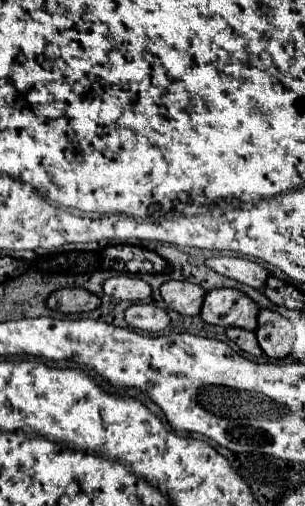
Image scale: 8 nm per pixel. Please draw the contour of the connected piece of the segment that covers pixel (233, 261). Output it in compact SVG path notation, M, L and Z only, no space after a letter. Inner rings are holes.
M212 257L206 261L206 265L224 277L236 279L254 289L266 287L268 271L260 263L254 263L254 261L248 261L242 257Z

